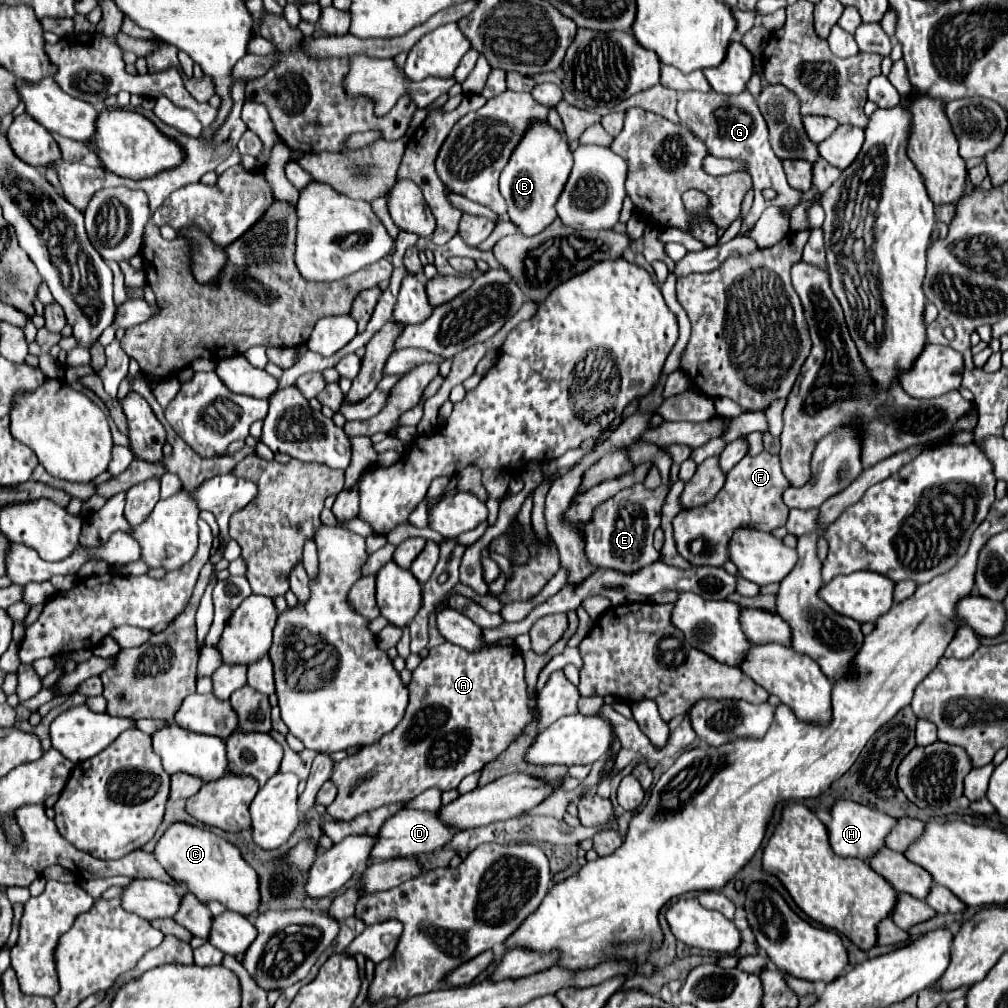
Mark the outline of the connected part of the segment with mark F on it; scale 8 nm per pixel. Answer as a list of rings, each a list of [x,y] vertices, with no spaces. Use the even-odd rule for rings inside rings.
[[[761,452],[757,456],[745,456],[727,474],[727,482],[715,500],[681,510],[675,520],[675,546],[677,552],[693,566],[723,566],[729,560],[729,542],[737,528],[759,528],[761,532],[773,532],[785,526],[789,508],[783,502],[783,492],[789,488],[789,480],[781,472],[779,456]]]

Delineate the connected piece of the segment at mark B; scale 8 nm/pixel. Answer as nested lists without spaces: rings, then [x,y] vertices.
[[[533,122],[529,132],[523,136],[521,144],[513,152],[509,164],[501,172],[499,180],[499,190],[507,202],[509,220],[517,226],[519,234],[535,236],[557,218],[555,202],[559,200],[561,190],[565,188],[571,166],[573,156],[567,140],[549,124]]]

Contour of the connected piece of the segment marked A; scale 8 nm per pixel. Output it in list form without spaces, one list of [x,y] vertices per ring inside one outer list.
[[[443,642],[441,646],[431,648],[429,656],[413,670],[407,690],[409,706],[397,728],[379,742],[363,746],[359,752],[335,764],[331,780],[337,786],[337,798],[327,808],[327,814],[333,820],[353,820],[361,812],[371,812],[397,800],[409,802],[433,786],[457,790],[465,776],[481,770],[489,760],[495,760],[531,720],[527,684],[523,680],[523,654],[515,644],[467,652],[457,644]]]

